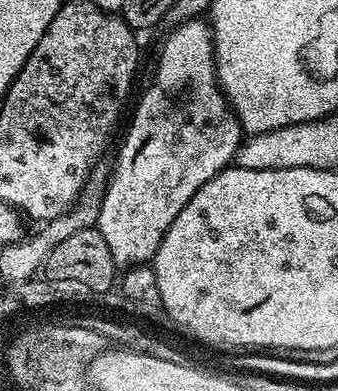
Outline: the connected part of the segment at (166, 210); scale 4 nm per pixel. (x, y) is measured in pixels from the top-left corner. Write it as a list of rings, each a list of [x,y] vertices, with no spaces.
[[[199,20],[181,25],[174,31],[164,44],[164,50],[160,56],[161,68],[156,76],[154,84],[150,88],[150,92],[141,98],[140,106],[136,110],[136,118],[132,122],[132,136],[136,139],[136,153],[132,156],[132,161],[128,164],[128,169],[121,174],[120,178],[112,185],[108,186],[103,196],[103,204],[101,206],[101,216],[98,229],[100,235],[103,236],[106,245],[109,246],[113,255],[117,269],[128,270],[135,269],[137,266],[144,266],[155,257],[160,244],[164,241],[164,235],[168,232],[169,226],[174,222],[174,218],[178,218],[180,211],[186,206],[186,202],[190,202],[190,198],[194,198],[201,186],[203,186],[210,178],[214,178],[218,173],[223,172],[236,159],[236,151],[239,150],[242,143],[242,129],[237,122],[235,115],[229,108],[227,101],[220,91],[216,82],[216,65],[214,63],[214,37],[207,23],[202,24]]]

